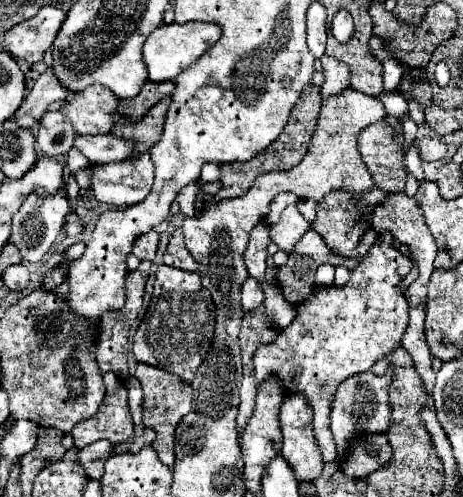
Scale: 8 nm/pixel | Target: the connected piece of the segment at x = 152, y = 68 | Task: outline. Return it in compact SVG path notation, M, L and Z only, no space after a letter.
M188 21L184 25L170 23L170 25L158 27L144 43L144 63L148 67L150 81L154 83L172 81L180 71L184 71L202 53L206 53L218 41L218 37L222 37L222 27L206 21Z

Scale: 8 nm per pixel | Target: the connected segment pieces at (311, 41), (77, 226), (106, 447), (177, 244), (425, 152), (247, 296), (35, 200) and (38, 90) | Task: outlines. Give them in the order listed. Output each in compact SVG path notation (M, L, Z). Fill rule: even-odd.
M314 1L308 9L308 47L318 59L326 49L326 7L320 1Z
M76 213L68 215L68 221L66 221L66 233L68 235L80 235L84 231L84 223L80 223L80 217Z
M106 439L104 441L96 441L96 443L92 443L92 445L88 445L88 447L78 451L80 463L88 471L90 479L102 479L104 463L112 455L112 451L114 451L114 443L110 443Z
M174 235L168 243L168 249L164 253L164 263L176 269L184 269L184 271L196 271L196 261L194 257L186 251L184 247L184 239L182 235Z
M424 137L418 145L418 151L420 151L420 159L422 161L438 161L446 155L446 143L444 141L438 141L438 139L430 139L430 137Z
M248 277L246 283L242 285L242 305L244 305L244 311L252 311L254 307L260 307L262 303L264 303L262 285L258 285L254 277Z
M66 187L58 189L56 195L44 197L40 193L30 193L22 207L12 215L12 243L18 247L22 261L28 263L40 263L44 255L50 251L52 243L60 235L64 227L64 219L68 215L68 199L66 199Z
M46 69L36 79L32 91L26 95L26 99L18 107L14 119L20 123L20 127L30 129L40 121L42 113L46 111L46 107L52 101L66 101L70 93L72 93L70 89L66 89L66 87L62 87L62 83L58 83L58 77L54 75L54 71Z

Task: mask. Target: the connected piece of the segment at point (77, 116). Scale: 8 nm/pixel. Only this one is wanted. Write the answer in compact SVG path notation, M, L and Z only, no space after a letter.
M94 85L82 93L80 101L78 101L78 95L72 95L60 111L70 119L70 123L74 125L74 131L78 135L88 135L88 133L90 135L106 135L114 127L116 107L118 107L118 97L114 97L110 89L106 89L102 85Z

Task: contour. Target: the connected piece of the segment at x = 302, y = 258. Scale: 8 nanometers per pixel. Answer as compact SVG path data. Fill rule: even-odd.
M310 229L310 231L304 233L304 237L298 241L298 245L294 247L294 251L290 253L288 263L282 265L282 267L278 267L278 279L276 279L276 285L280 287L282 295L284 295L292 305L298 305L298 303L302 303L302 299L306 299L306 295L310 295L310 293L316 289L316 285L314 285L314 275L316 275L316 269L318 269L320 265L324 265L324 263L328 263L328 265L332 265L332 267L342 265L342 267L346 267L346 269L352 271L352 269L354 269L354 267L368 255L368 251L370 251L370 247L374 245L376 239L378 239L378 233L376 233L374 229L368 229L368 231L364 233L362 241L358 243L360 257L358 257L358 259L346 259L346 257L332 255L332 251L326 247L326 243L322 241L322 237L320 237L314 229Z

